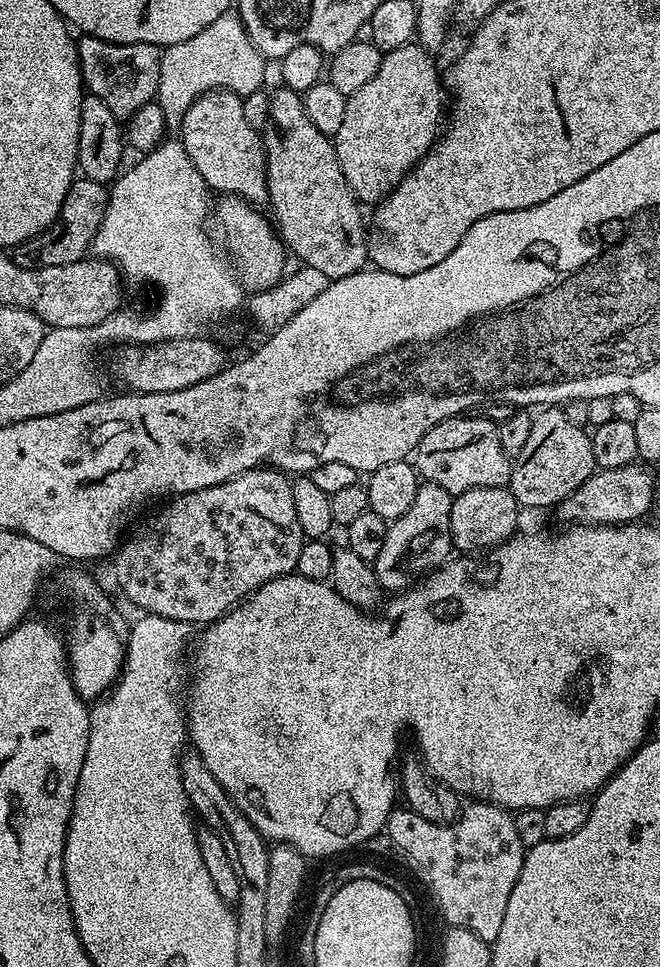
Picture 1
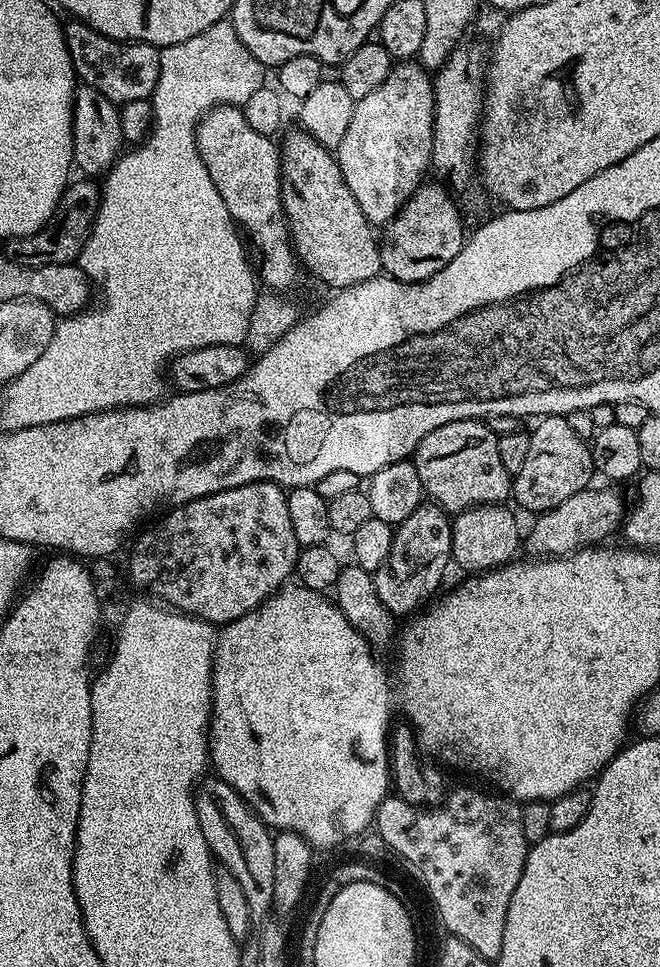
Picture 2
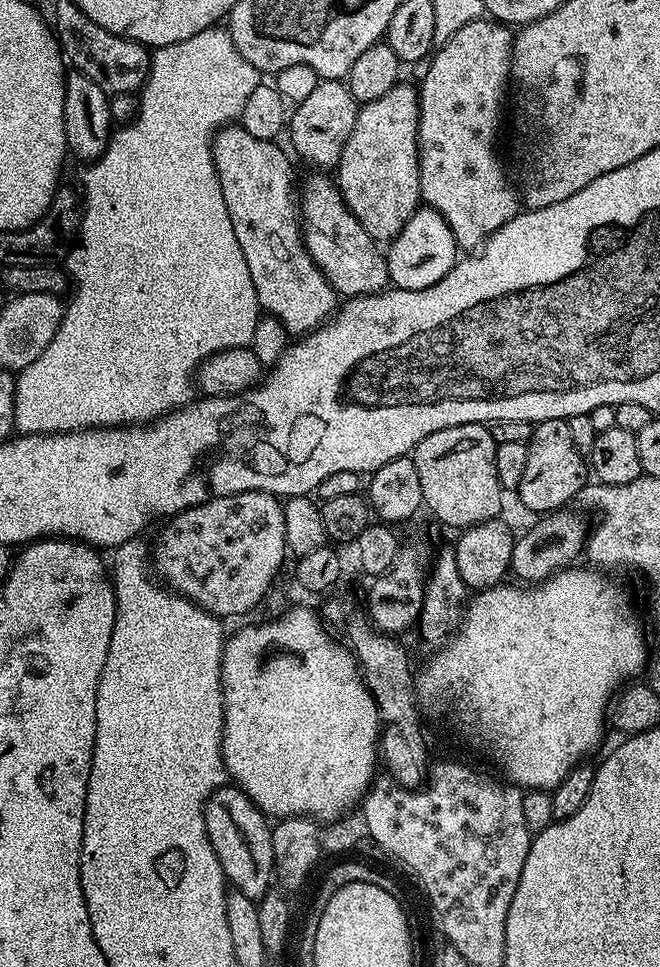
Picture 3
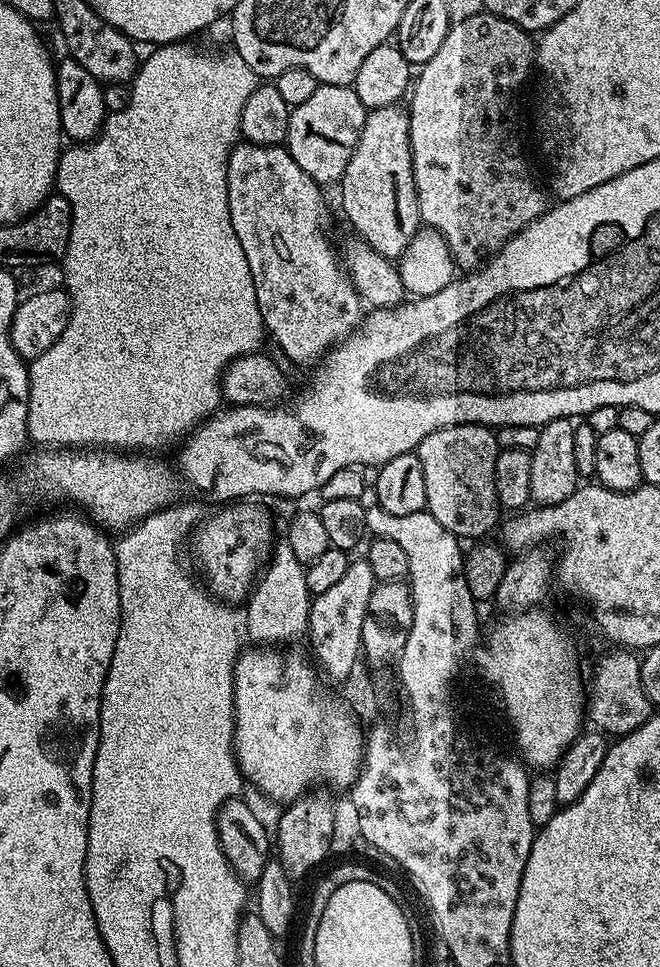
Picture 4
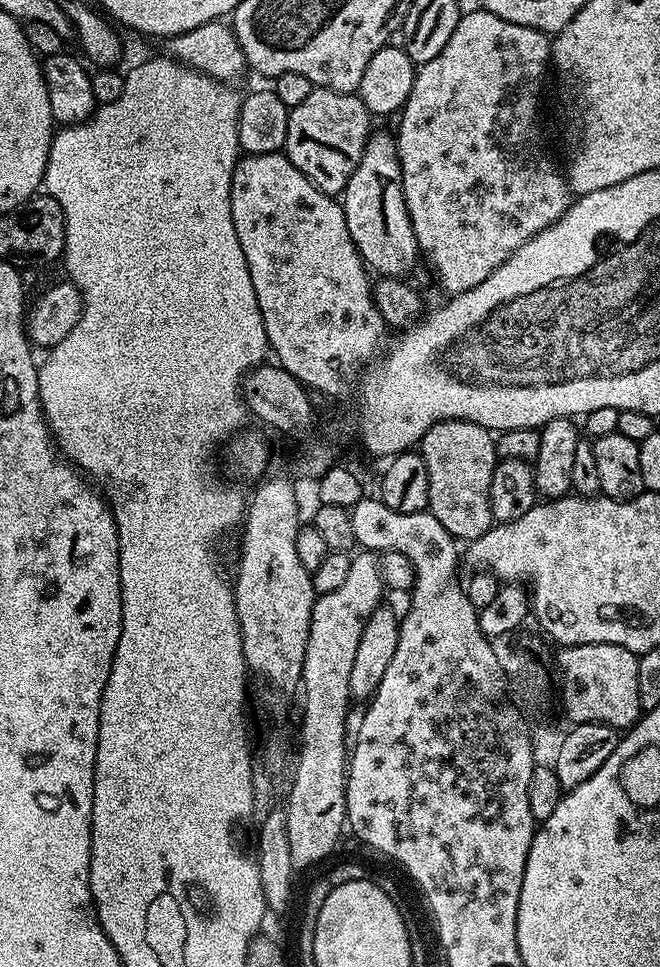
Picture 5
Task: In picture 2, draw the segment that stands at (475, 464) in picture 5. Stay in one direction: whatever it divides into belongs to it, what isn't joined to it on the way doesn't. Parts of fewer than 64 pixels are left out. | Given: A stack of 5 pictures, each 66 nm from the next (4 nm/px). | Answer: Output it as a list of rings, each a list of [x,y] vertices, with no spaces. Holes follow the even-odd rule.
[[[452,420],[446,426],[438,426],[430,434],[422,438],[414,453],[414,463],[418,470],[418,478],[424,487],[425,497],[449,514],[457,514],[478,504],[498,504],[509,499],[513,477],[502,466],[502,458],[498,458],[498,438],[487,423],[475,420]]]

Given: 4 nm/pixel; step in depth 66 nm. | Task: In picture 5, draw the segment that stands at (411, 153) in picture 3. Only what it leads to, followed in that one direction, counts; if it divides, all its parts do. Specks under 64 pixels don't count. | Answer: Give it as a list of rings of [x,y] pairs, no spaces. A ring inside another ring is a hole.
[[[376,130],[369,135],[362,158],[358,162],[354,174],[350,174],[350,182],[346,182],[344,187],[342,203],[346,214],[346,230],[350,230],[350,238],[356,249],[360,251],[365,265],[380,278],[407,277],[409,275],[407,272],[415,266],[416,256],[418,260],[421,251],[416,245],[416,235],[412,229],[410,214],[406,210],[400,159],[396,149],[396,138],[391,131],[379,132]]]

